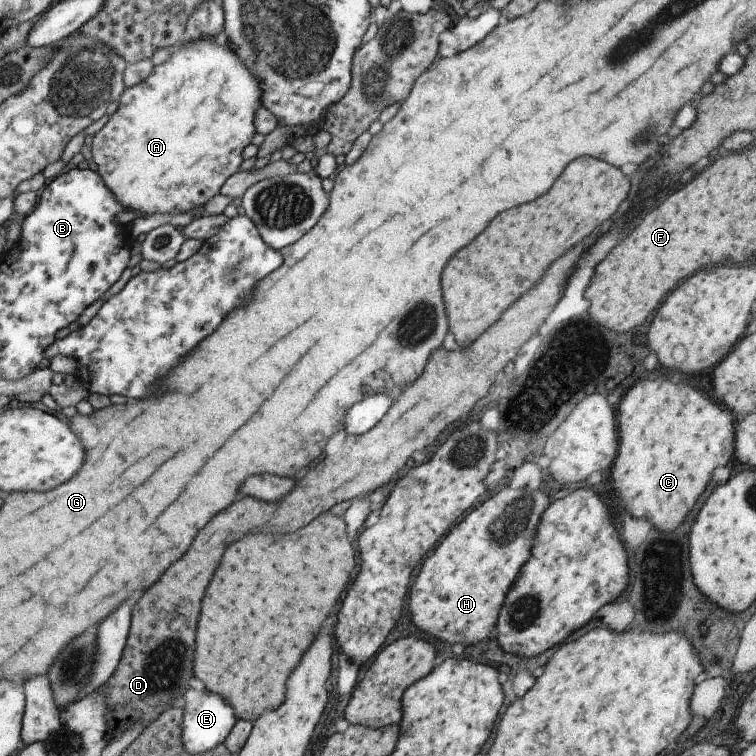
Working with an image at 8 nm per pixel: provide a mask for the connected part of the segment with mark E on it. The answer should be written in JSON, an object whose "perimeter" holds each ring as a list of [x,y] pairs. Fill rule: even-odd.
{"perimeter":[[[189,688],[183,694],[185,702],[181,701],[181,708],[184,710],[182,714],[182,742],[184,750],[193,754],[209,751],[215,745],[218,745],[225,738],[225,734],[231,730],[235,718],[229,706],[225,706],[221,702],[219,696],[213,694],[205,694],[203,698],[197,698],[195,692]]]}

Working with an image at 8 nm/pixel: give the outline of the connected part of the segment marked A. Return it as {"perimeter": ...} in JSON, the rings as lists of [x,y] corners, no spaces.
{"perimeter":[[[226,38],[198,39],[194,43],[183,43],[179,40],[170,52],[170,57],[163,60],[160,65],[153,66],[151,74],[139,84],[128,89],[123,89],[118,97],[117,110],[109,117],[109,120],[94,134],[93,141],[89,146],[91,160],[95,164],[95,172],[101,177],[101,182],[114,198],[125,208],[137,212],[139,217],[151,216],[151,214],[179,214],[204,205],[215,194],[220,192],[221,184],[238,170],[241,160],[241,151],[247,146],[254,133],[253,117],[255,109],[260,106],[260,90],[255,84],[253,76],[237,62],[234,52],[226,44]]]}

